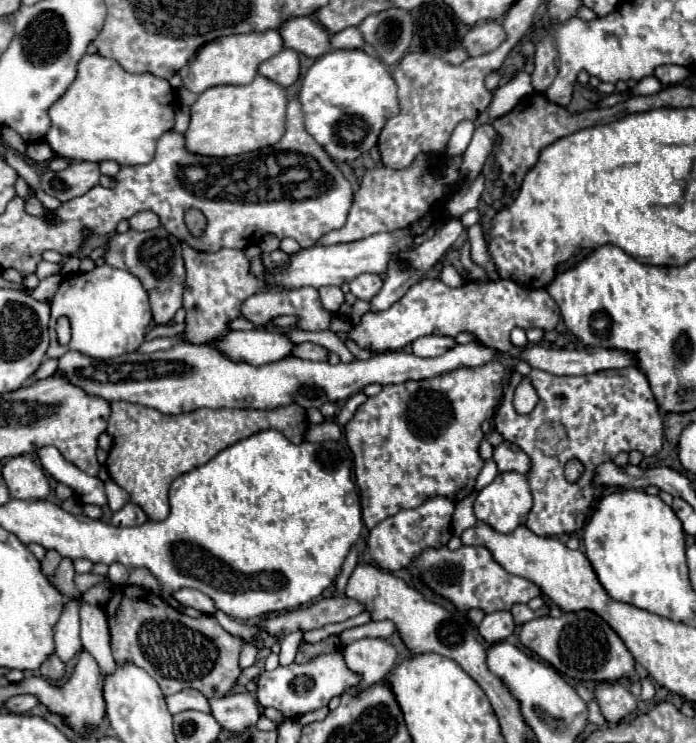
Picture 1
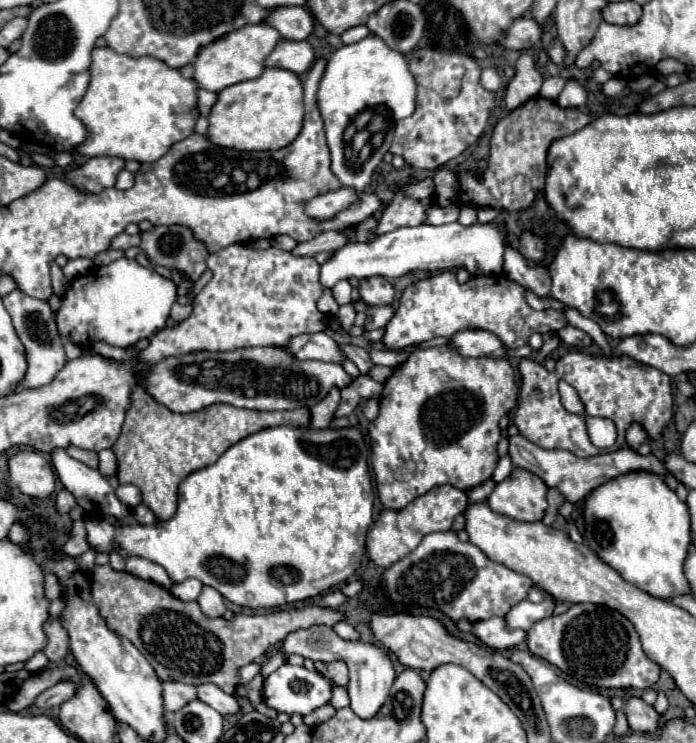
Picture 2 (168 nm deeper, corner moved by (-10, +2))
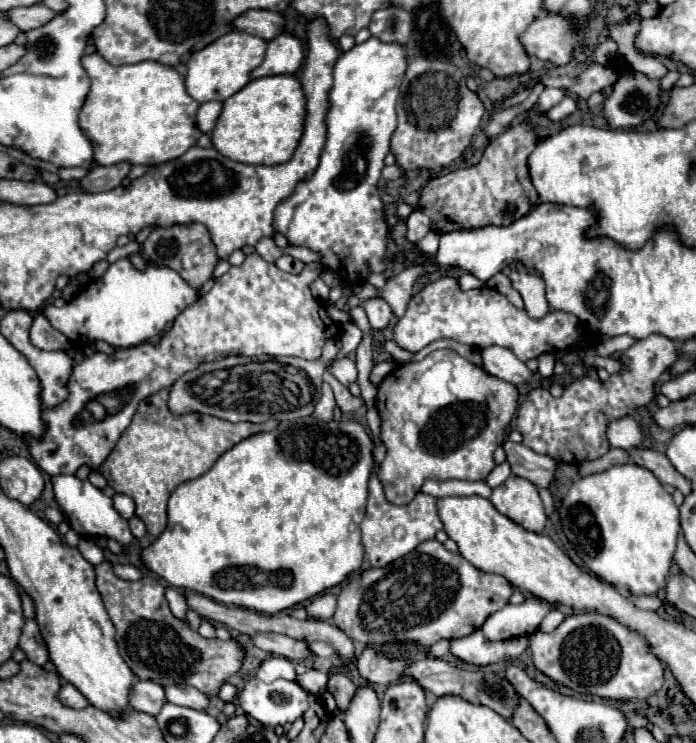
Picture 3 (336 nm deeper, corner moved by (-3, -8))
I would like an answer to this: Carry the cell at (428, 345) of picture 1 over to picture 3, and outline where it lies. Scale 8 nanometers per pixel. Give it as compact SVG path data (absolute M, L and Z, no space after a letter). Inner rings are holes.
M498 345L484 347L484 349L480 349L480 355L482 355L484 371L488 371L490 375L494 375L494 377L498 377L502 381L522 385L532 375L528 371L528 367L504 347L498 347Z

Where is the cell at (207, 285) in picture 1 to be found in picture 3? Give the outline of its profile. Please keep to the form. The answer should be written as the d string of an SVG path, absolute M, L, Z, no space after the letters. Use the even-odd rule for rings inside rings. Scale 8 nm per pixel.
M252 253L246 257L242 265L230 267L228 273L216 279L214 287L206 295L198 297L198 301L186 307L176 317L172 329L166 335L162 335L160 341L140 343L128 349L116 349L114 355L96 353L92 357L86 357L82 363L74 367L68 379L68 385L66 385L68 399L64 399L56 407L42 409L44 433L40 437L24 435L28 451L38 463L38 467L50 475L76 473L80 465L88 465L92 469L100 467L110 455L110 451L114 449L122 431L132 421L132 415L138 403L160 389L168 389L180 375L196 369L204 361L222 359L228 355L254 357L262 353L272 355L272 357L290 355L290 357L302 357L302 359L318 359L324 341L340 337L342 333L342 327L326 315L324 305L316 301L310 293L312 281L320 275L320 267L322 267L320 263L308 263L304 265L302 273L294 275L294 273L280 271L274 263L268 263L258 253Z

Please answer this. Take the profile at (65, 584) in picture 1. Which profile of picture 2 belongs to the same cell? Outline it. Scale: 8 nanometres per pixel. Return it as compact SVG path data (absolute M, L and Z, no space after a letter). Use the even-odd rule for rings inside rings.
M45 573L45 597L49 601L55 601L61 597L61 585L53 573Z

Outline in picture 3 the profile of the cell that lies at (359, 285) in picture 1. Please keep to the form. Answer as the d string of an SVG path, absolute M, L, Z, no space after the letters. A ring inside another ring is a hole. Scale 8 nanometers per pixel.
M380 297L366 299L360 307L366 311L366 315L368 315L368 319L370 319L370 325L372 325L376 331L384 329L384 327L388 325L390 317L392 317L390 305L388 305L384 299L380 299Z

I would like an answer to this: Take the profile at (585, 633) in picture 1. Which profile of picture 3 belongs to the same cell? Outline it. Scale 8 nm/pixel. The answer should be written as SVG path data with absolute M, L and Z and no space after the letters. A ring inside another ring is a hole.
M600 613L566 617L554 631L536 631L528 637L532 663L558 685L606 699L646 699L664 683L664 665L650 653L644 639Z

